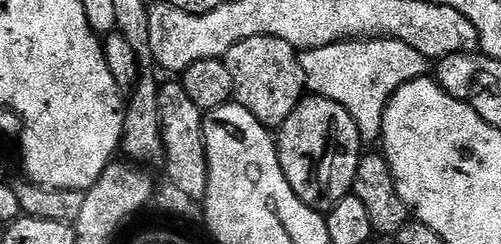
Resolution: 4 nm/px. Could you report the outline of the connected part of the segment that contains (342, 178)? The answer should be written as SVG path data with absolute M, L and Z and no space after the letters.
M305 95L294 114L278 129L275 141L286 182L290 182L302 202L327 214L351 193L360 165L362 141L354 118L338 102L325 96Z

